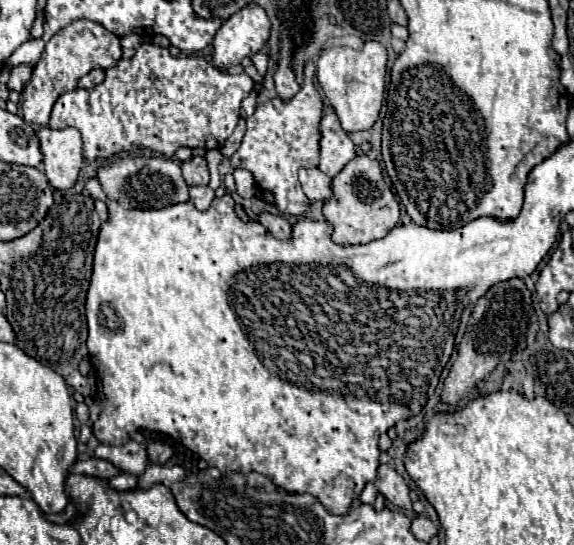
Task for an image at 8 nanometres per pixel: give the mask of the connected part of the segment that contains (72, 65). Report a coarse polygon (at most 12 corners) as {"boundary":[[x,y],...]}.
{"boundary":[[76,20],[46,44],[22,118],[46,126],[60,94],[122,56],[120,38]]}

